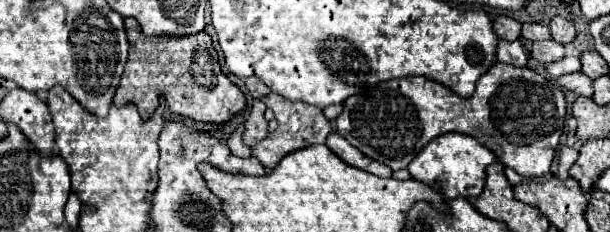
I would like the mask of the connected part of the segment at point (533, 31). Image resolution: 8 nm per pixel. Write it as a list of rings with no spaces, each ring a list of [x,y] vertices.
[[[523,24],[523,32],[521,32],[521,36],[525,38],[525,40],[531,40],[531,42],[535,42],[535,40],[549,40],[551,38],[551,32],[549,32],[549,26],[545,26],[545,24]]]

